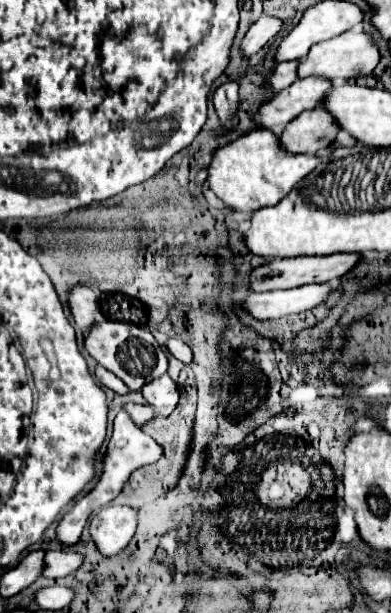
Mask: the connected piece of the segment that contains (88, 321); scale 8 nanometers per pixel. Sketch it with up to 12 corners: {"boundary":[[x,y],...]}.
{"boundary":[[73,287],[69,305],[87,333],[105,321],[101,299],[89,287]]}

